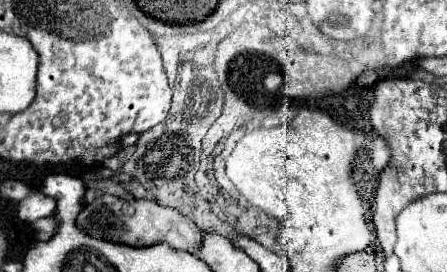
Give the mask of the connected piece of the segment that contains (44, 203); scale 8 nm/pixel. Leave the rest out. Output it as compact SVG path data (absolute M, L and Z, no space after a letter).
M32 190L24 200L18 202L18 220L34 222L38 218L48 218L54 212L54 200L38 190Z

